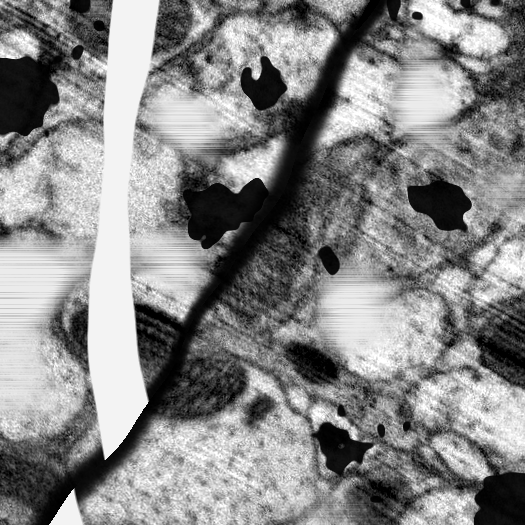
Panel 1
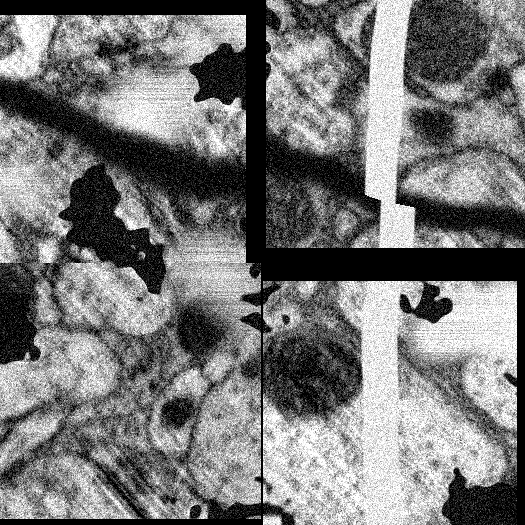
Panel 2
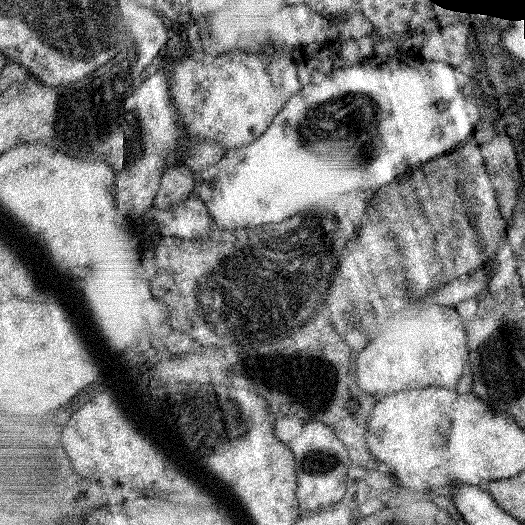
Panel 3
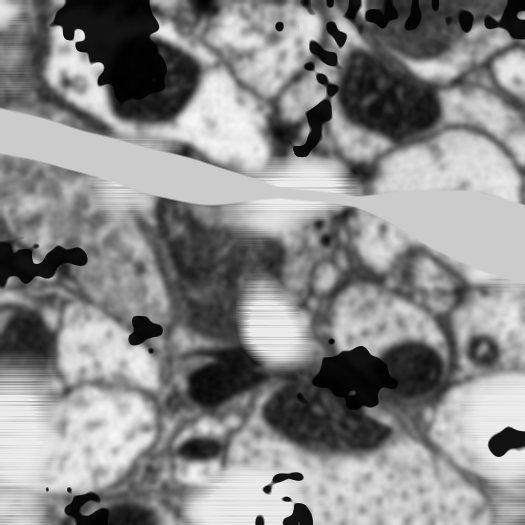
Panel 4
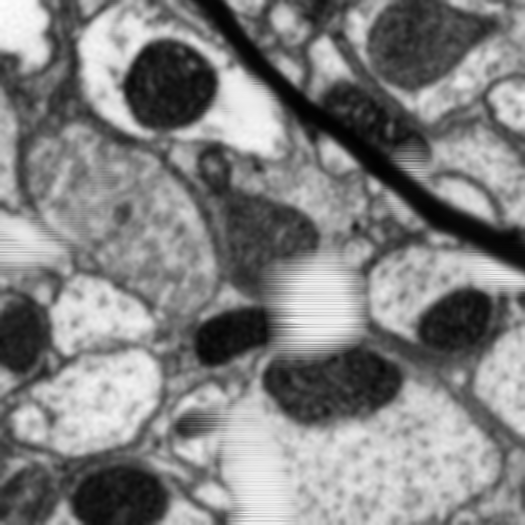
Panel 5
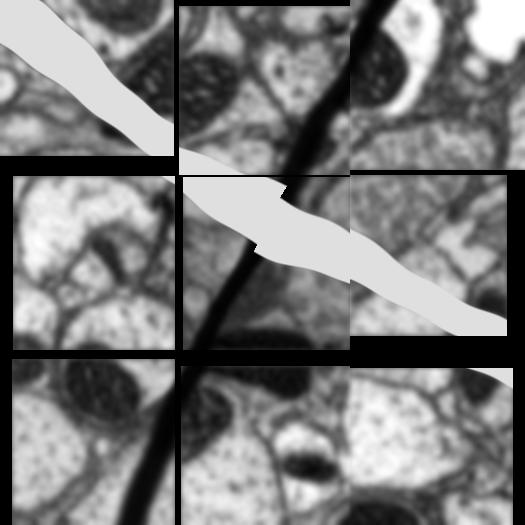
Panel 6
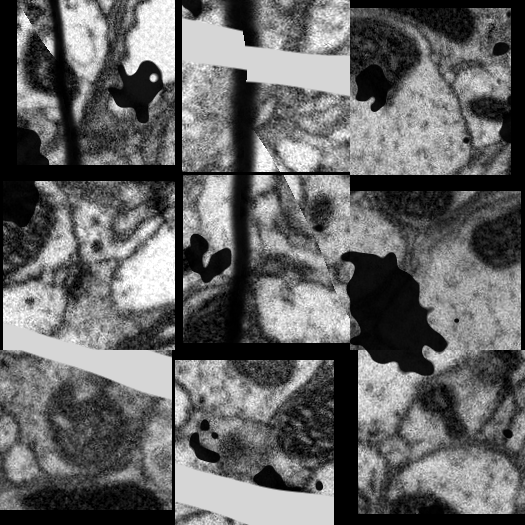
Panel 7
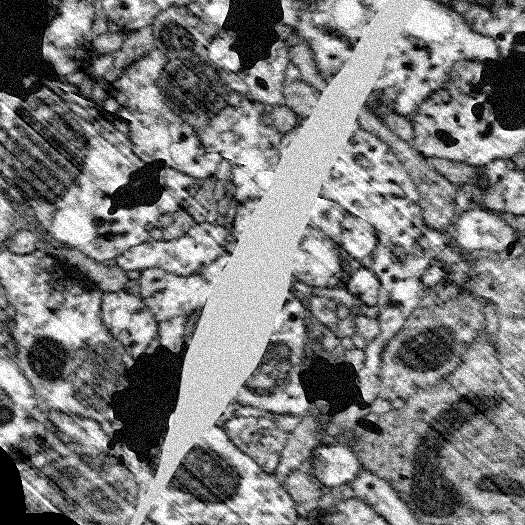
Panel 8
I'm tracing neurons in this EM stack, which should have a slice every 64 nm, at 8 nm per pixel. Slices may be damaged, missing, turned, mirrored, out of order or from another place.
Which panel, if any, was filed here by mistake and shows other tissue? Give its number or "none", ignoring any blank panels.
8

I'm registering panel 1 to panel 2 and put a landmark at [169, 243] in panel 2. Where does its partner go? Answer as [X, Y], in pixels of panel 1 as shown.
[323, 278]

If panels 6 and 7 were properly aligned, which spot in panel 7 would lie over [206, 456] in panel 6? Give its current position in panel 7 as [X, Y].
[406, 93]

